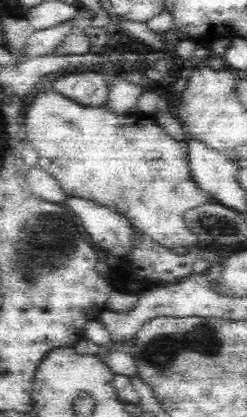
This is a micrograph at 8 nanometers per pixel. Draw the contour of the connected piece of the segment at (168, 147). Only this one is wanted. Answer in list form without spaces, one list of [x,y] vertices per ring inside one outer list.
[[[55,91],[32,97],[23,117],[24,139],[31,141],[43,167],[69,197],[88,199],[120,213],[134,228],[168,250],[175,247],[204,247],[185,224],[185,213],[199,205],[212,203],[209,193],[194,183],[188,165],[187,144],[175,140],[155,117],[138,111],[121,116],[107,107],[84,107]]]

